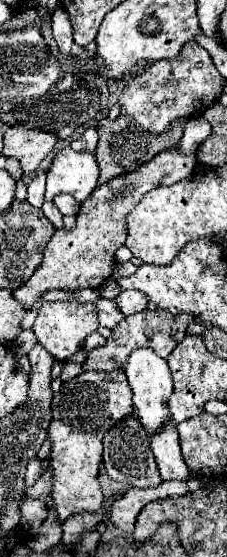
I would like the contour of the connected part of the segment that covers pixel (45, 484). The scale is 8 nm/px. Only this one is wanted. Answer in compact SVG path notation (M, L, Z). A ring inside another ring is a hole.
M47 469L47 473L35 483L35 485L31 485L31 487L27 487L27 491L25 491L25 495L29 495L29 497L37 497L37 499L43 499L45 503L47 503L47 507L51 509L51 469Z

